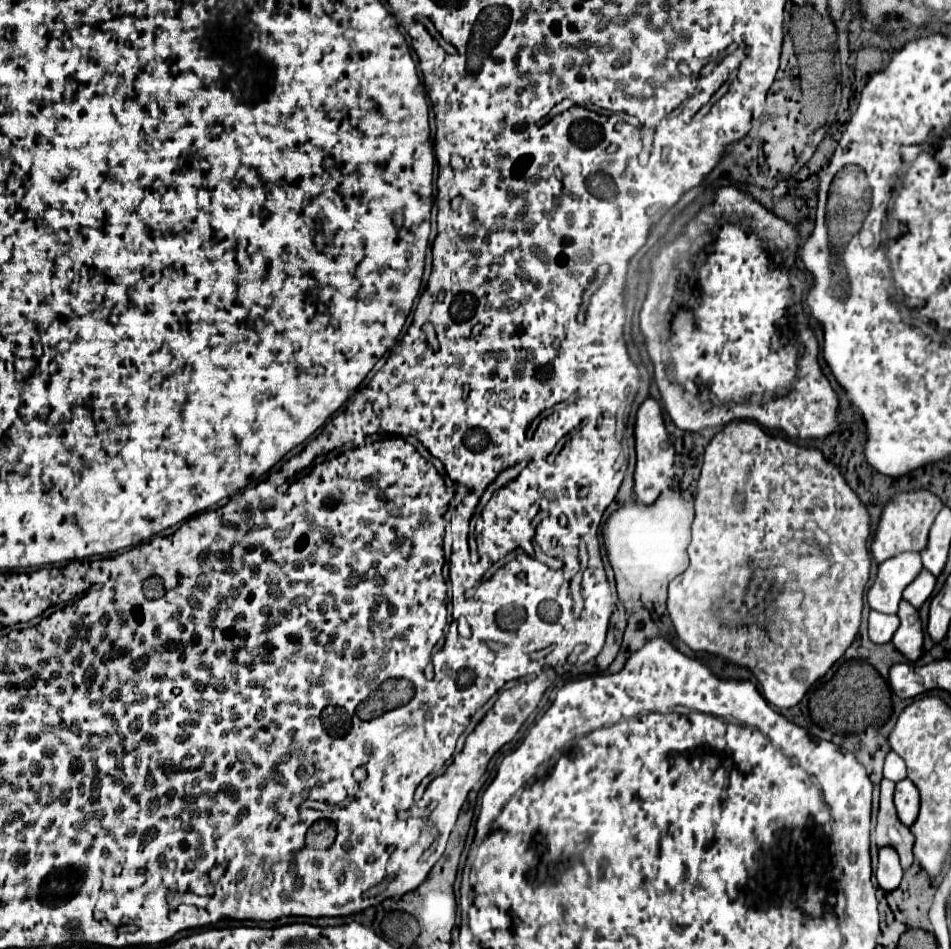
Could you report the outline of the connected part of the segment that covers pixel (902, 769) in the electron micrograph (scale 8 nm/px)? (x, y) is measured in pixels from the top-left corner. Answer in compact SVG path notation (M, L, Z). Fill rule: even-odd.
M888 751L886 759L884 759L884 777L894 783L906 777L906 765L894 751Z

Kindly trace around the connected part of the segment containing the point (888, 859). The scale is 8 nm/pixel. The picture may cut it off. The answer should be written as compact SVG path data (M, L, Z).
M892 847L880 849L876 879L884 891L894 891L900 885L902 867L900 867L900 859L896 857L896 849L892 849Z

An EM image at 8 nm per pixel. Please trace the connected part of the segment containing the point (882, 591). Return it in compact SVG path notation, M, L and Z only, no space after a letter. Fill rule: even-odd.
M898 553L896 557L878 563L874 583L866 589L866 601L874 611L896 613L902 591L920 573L922 561L918 553Z

